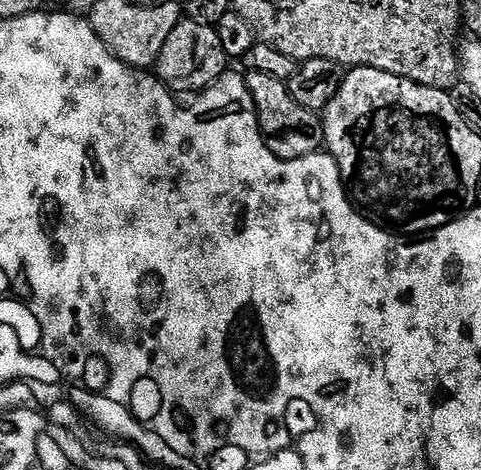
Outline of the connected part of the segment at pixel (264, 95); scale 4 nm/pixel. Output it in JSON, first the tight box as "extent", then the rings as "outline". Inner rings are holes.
{"extent":[245,71,322,159],"outline":[[[250,71],[245,75],[245,84],[257,110],[261,135],[265,139],[267,149],[271,149],[277,159],[298,159],[316,155],[322,150],[322,116],[299,105],[289,92],[288,82],[277,80],[268,73]]]}

